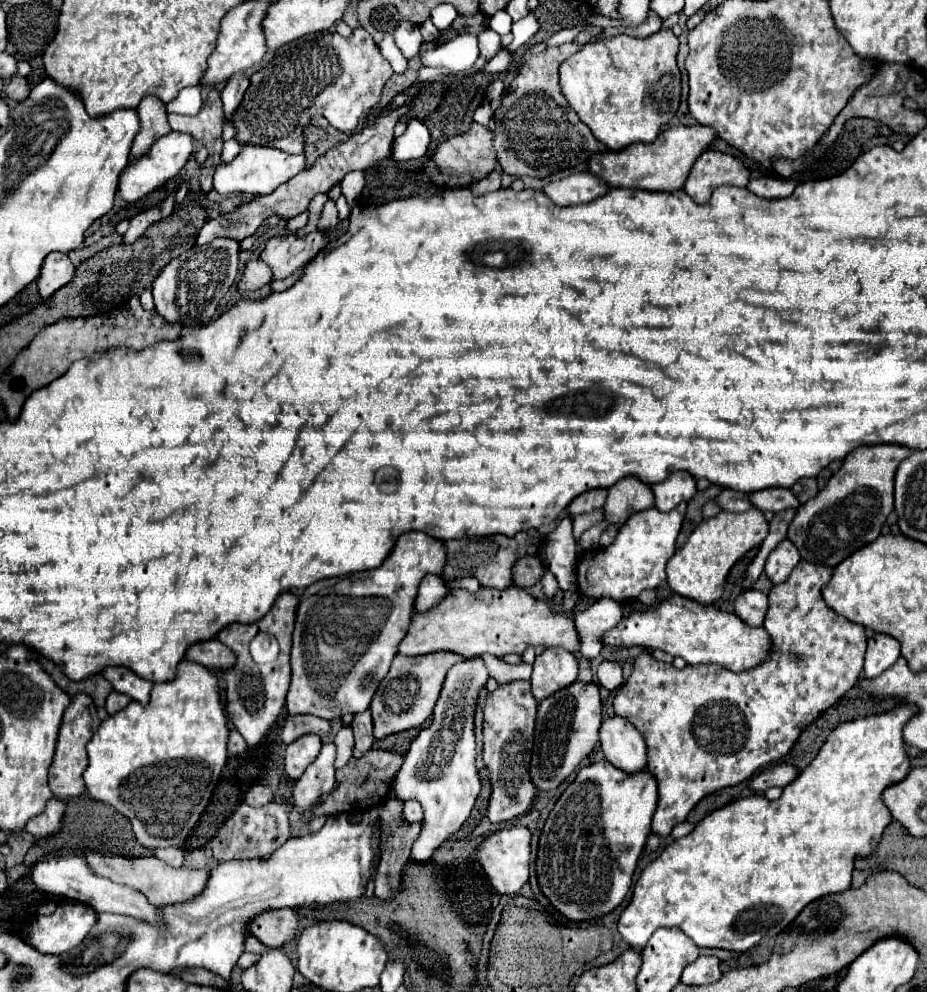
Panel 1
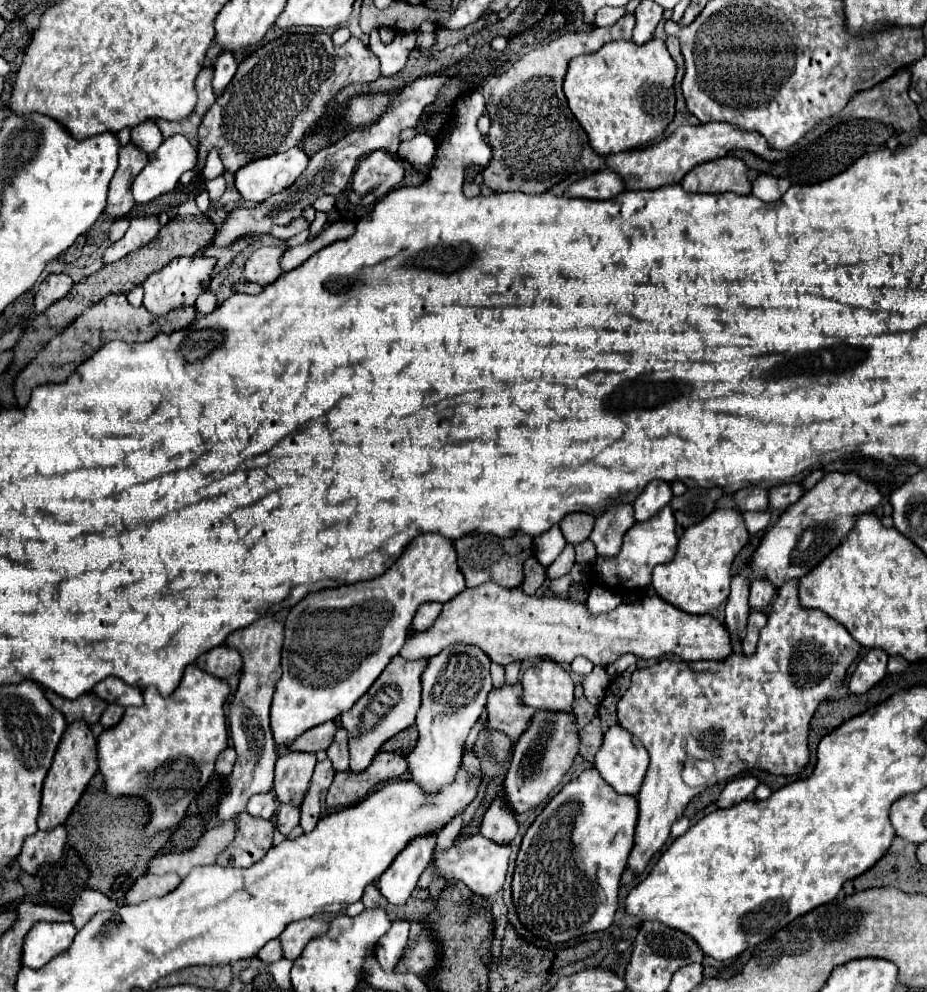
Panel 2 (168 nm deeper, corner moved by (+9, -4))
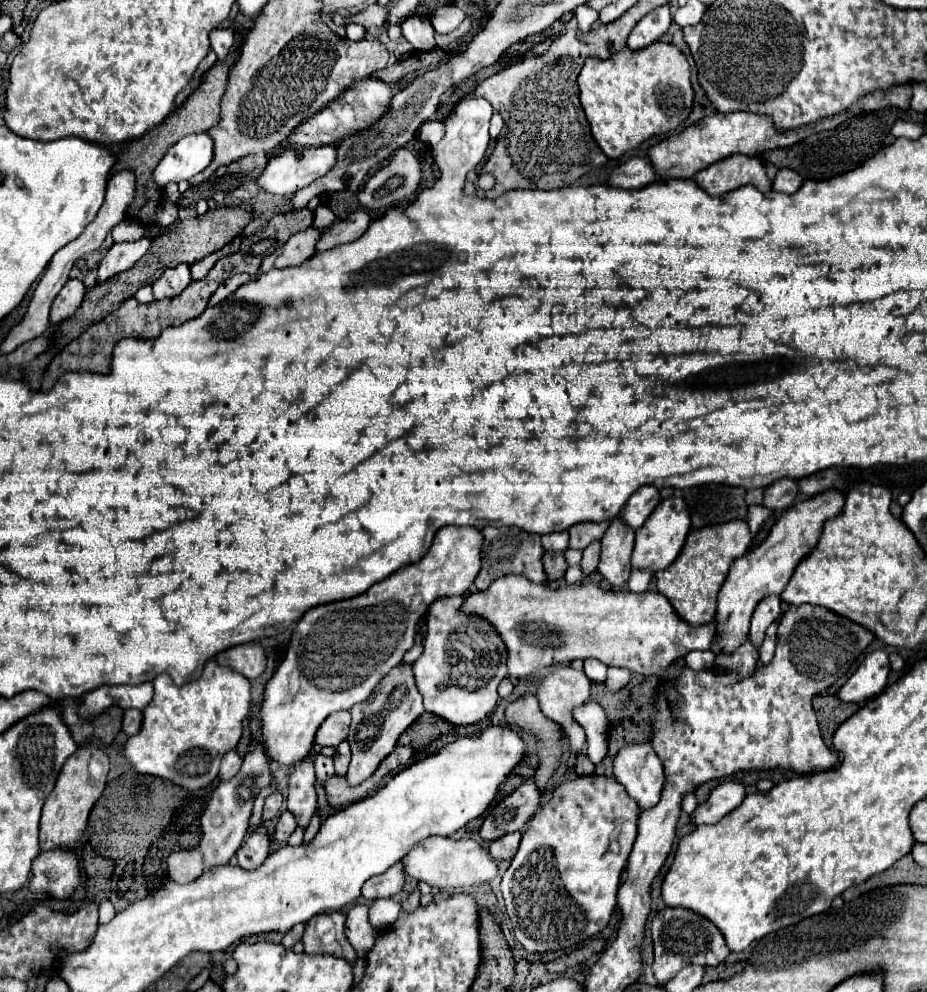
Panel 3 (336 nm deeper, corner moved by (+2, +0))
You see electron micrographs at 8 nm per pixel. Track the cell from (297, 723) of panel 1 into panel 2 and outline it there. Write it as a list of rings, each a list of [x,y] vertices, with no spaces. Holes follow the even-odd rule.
[[[335,721],[317,725],[313,729],[305,731],[305,735],[299,735],[287,749],[291,749],[291,751],[311,751],[311,753],[315,753],[319,749],[327,749],[333,743],[335,731],[337,731]]]

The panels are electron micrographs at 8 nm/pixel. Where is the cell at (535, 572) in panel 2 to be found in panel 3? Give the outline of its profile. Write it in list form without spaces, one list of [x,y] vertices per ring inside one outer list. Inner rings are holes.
[[[544,553],[542,563],[544,563],[544,571],[548,575],[548,581],[560,579],[566,573],[566,569],[568,569],[564,553]]]

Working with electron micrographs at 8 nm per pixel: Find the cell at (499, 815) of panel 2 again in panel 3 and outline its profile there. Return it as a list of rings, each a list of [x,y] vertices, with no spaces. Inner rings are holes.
[[[520,833],[504,835],[504,837],[496,839],[494,843],[490,843],[490,855],[496,861],[510,861],[516,855],[518,845],[520,845]]]

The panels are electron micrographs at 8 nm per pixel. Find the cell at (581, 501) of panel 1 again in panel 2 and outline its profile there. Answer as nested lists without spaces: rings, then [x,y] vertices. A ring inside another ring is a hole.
[[[575,513],[575,515],[565,515],[565,519],[561,519],[559,527],[567,539],[567,543],[581,543],[589,537],[591,529],[593,529],[593,521],[595,521],[595,515],[589,515],[589,513]]]

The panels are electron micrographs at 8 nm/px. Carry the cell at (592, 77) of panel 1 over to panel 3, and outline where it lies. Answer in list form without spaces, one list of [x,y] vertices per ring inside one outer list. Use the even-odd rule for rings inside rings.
[[[660,41],[638,51],[624,47],[608,59],[586,59],[578,85],[592,137],[610,159],[636,149],[652,135],[676,129],[690,115],[694,103],[686,57],[676,45]]]

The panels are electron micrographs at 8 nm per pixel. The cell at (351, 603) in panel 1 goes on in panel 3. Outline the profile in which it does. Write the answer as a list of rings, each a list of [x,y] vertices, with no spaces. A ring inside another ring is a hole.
[[[456,525],[442,527],[435,535],[430,551],[423,556],[422,561],[401,567],[400,571],[397,570],[390,574],[390,577],[385,577],[384,581],[372,585],[366,593],[363,592],[358,597],[330,602],[328,605],[325,603],[320,607],[317,605],[314,609],[311,607],[308,613],[303,613],[304,617],[298,621],[292,633],[284,661],[264,687],[264,701],[258,713],[258,717],[262,719],[260,743],[272,761],[278,761],[280,765],[294,765],[302,761],[310,753],[314,745],[314,735],[322,721],[334,711],[350,709],[356,703],[366,701],[374,687],[380,683],[380,679],[402,661],[406,651],[414,645],[418,619],[424,615],[428,605],[440,597],[468,593],[480,571],[484,537],[475,526]]]

